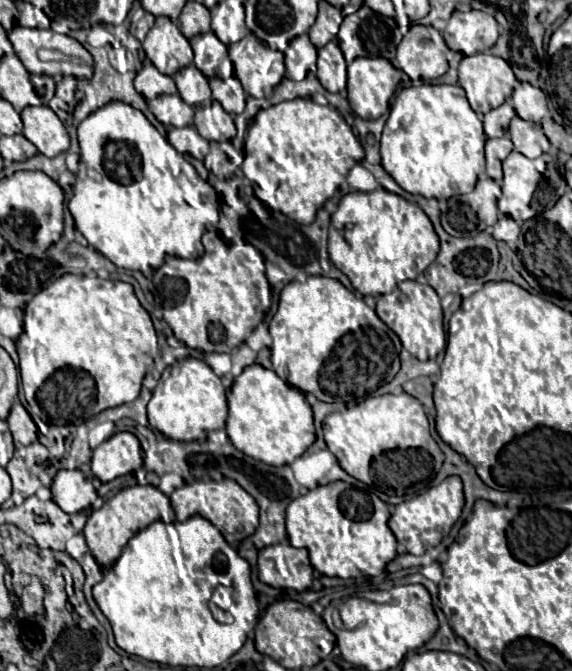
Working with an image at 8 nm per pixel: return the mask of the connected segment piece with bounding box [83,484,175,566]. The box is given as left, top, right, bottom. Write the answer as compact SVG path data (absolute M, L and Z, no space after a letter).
M151 484L131 486L131 488L123 488L113 498L105 500L105 504L89 516L83 534L85 534L85 540L87 540L87 546L93 554L93 558L101 566L111 566L119 558L119 554L121 554L123 546L127 544L127 540L133 536L133 530L135 532L143 530L155 520L161 520L164 523L171 523L175 520L175 513L170 504L170 499Z

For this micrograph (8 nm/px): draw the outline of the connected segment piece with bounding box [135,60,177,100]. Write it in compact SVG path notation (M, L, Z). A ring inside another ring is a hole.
M149 60L143 62L143 70L135 76L135 90L145 96L147 100L159 96L159 94L175 94L175 82L171 76L161 74Z

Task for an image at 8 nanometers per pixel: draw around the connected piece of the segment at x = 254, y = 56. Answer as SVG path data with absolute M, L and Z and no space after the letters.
M255 34L229 46L235 76L241 80L243 90L253 98L267 98L267 94L285 76L284 51L271 50Z

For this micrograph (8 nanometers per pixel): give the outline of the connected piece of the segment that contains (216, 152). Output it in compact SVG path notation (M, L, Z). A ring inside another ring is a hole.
M211 142L211 152L205 156L204 165L217 178L229 178L244 160L242 146L244 142ZM234 144L234 145L233 145ZM236 146L236 147L235 147Z

